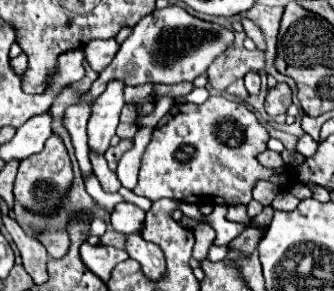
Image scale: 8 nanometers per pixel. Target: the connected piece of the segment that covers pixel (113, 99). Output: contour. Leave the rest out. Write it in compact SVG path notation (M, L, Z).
M110 82L92 104L92 114L88 120L88 146L96 154L104 154L110 148L110 138L116 134L118 116L124 106L122 88L122 82Z

